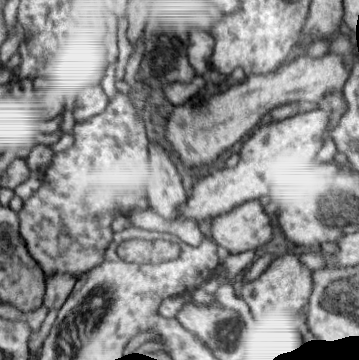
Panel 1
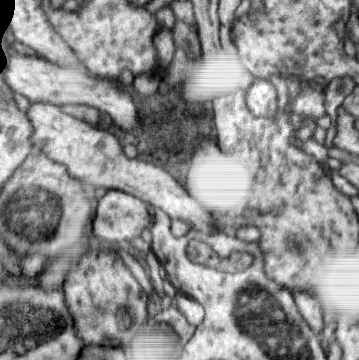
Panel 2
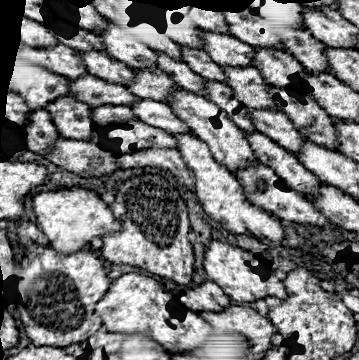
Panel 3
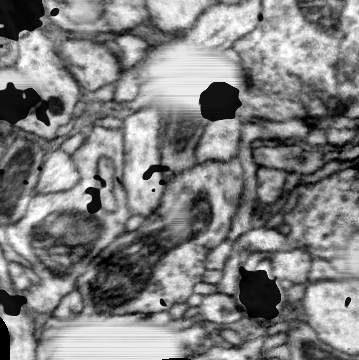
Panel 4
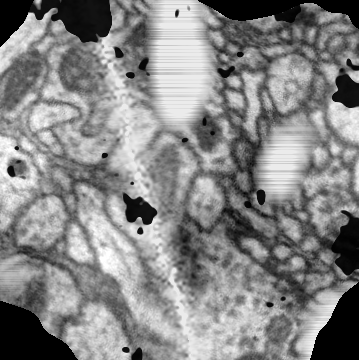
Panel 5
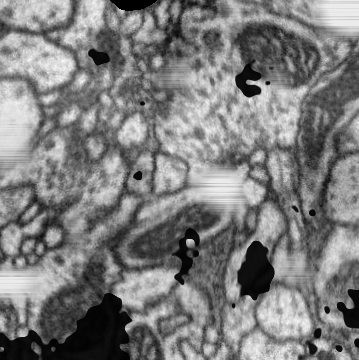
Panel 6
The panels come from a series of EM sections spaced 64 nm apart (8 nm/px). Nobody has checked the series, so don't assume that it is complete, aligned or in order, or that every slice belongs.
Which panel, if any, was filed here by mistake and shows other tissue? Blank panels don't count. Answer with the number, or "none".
3

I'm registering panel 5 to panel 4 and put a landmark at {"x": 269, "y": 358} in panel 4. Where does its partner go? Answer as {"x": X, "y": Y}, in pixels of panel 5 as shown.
{"x": 318, "y": 32}

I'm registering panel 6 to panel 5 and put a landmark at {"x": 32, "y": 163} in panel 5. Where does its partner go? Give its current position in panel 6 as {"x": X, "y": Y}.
{"x": 235, "y": 349}

